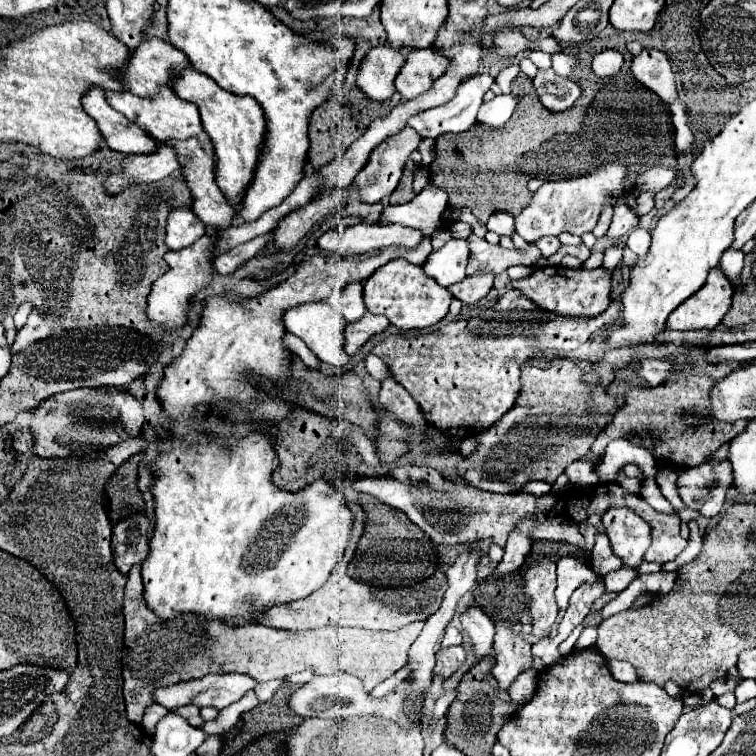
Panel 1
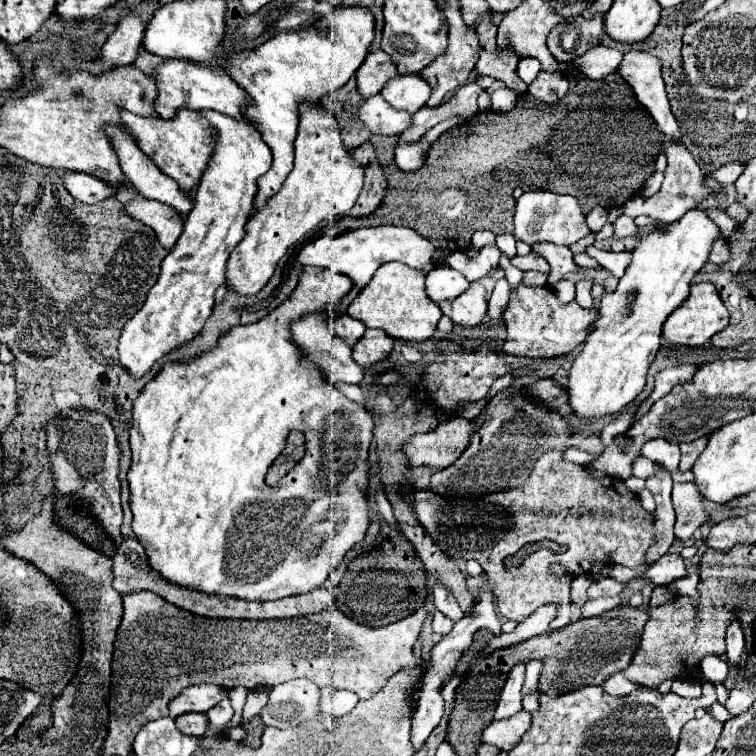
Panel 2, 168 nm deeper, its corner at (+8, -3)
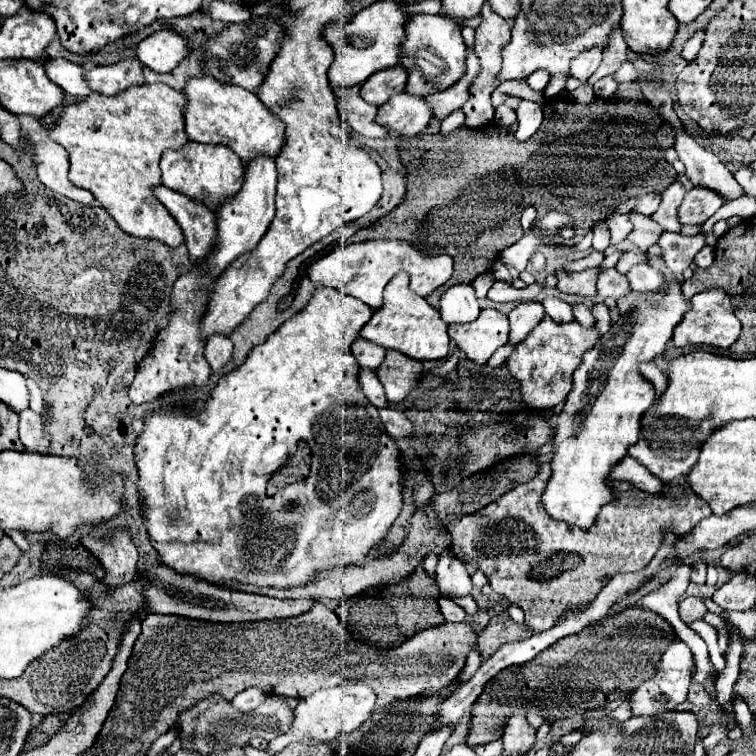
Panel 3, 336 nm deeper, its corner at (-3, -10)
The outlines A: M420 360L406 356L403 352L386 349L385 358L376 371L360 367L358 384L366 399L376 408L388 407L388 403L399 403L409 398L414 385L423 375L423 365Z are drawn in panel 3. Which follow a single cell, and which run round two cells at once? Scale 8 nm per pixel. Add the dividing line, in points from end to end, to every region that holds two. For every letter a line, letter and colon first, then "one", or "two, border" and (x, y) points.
A: two, border (375, 371), (374, 374), (382, 386), (388, 402)

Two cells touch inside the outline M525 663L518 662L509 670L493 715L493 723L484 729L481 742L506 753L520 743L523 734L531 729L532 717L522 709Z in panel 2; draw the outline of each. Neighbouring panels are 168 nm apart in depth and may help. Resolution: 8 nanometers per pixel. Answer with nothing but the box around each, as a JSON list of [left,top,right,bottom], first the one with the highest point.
[[493,662,524,721],[481,710,531,753]]

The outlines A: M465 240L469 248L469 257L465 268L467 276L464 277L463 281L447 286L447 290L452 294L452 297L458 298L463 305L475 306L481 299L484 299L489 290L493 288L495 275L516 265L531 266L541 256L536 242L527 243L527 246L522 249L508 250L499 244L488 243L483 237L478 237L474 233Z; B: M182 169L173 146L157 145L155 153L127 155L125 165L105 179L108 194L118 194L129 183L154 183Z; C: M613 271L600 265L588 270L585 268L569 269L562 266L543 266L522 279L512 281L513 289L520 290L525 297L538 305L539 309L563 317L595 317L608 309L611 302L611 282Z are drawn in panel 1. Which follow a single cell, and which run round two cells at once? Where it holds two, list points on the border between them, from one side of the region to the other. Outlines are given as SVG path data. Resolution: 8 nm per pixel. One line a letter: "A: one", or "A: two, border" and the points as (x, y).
A: two, border (495, 274), (490, 270), (479, 270), (467, 275)
B: one
C: one

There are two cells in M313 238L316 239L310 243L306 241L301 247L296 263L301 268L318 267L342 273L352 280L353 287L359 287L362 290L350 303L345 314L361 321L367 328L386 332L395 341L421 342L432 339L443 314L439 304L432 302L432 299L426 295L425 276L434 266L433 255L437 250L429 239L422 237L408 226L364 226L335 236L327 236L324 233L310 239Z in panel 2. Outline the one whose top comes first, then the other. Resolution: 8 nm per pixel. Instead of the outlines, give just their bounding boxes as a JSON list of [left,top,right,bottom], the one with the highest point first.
[[297,226,437,289],[345,263,442,341]]

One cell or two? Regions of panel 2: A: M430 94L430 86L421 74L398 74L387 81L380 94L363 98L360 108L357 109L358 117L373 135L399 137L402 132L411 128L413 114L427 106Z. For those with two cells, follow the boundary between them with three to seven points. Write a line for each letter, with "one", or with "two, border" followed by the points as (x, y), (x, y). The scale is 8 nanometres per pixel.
A: two, border (381, 94), (391, 106), (399, 110), (406, 110), (412, 114)

